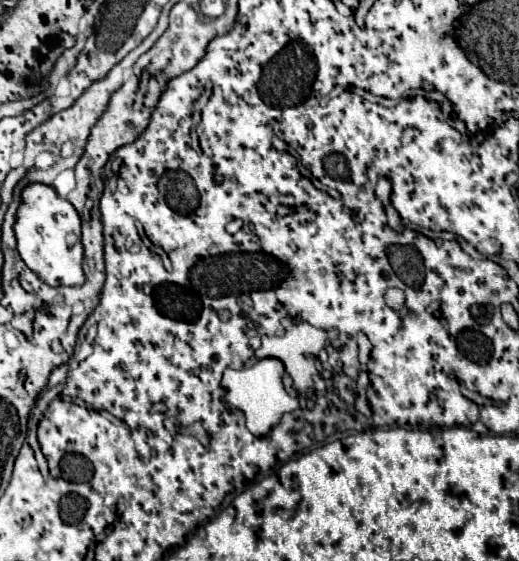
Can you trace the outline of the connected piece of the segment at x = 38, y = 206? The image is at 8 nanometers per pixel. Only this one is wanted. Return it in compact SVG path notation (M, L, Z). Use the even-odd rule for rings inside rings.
M30 184L22 192L22 206L18 208L16 238L22 260L50 286L82 285L85 275L82 269L84 248L80 242L80 216L74 206L60 198L50 186Z

